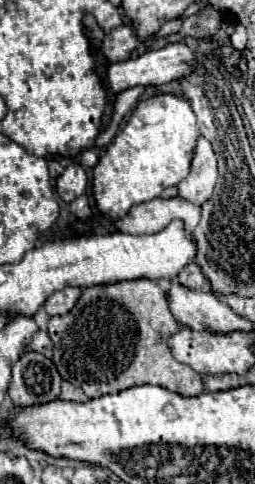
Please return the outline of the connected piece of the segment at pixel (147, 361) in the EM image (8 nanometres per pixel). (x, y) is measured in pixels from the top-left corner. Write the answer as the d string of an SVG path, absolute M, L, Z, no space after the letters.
M148 278L88 286L68 314L52 316L48 322L48 336L54 342L52 360L60 376L82 388L88 398L140 384L162 386L182 396L202 394L202 376L170 354L168 338L178 330L166 292Z

